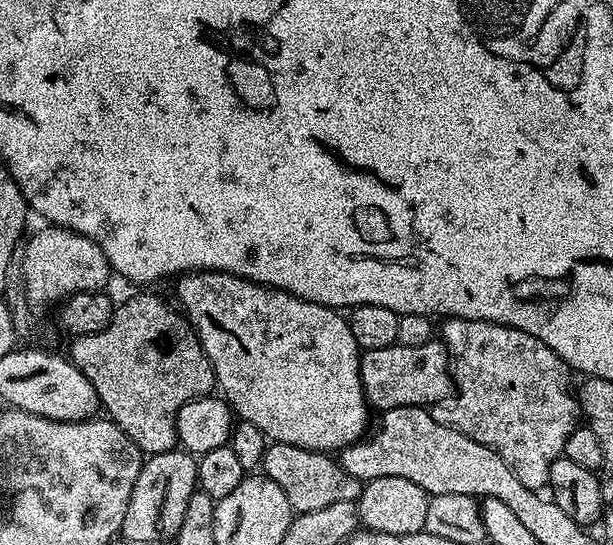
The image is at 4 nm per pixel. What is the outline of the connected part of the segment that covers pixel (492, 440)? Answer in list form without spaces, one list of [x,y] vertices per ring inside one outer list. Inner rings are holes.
[[[456,316],[444,319],[442,324],[443,336],[441,335],[441,340],[442,343],[447,345],[447,354],[451,357],[451,375],[453,377],[454,392],[450,398],[441,401],[440,404],[430,405],[429,411],[431,416],[437,418],[437,422],[441,422],[450,428],[455,428],[461,434],[473,438],[473,442],[488,444],[494,452],[501,454],[501,458],[505,458],[505,462],[513,470],[513,474],[517,474],[517,478],[521,478],[521,482],[525,482],[525,486],[536,490],[546,489],[548,487],[549,466],[563,455],[563,447],[566,440],[569,439],[569,434],[573,434],[573,430],[580,427],[581,424],[579,401],[573,395],[572,388],[570,390],[567,386],[569,369],[566,362],[556,352],[549,350],[549,346],[545,346],[545,342],[533,338],[533,334],[525,334],[525,330],[506,328],[503,324],[494,324],[484,320],[466,320]]]

